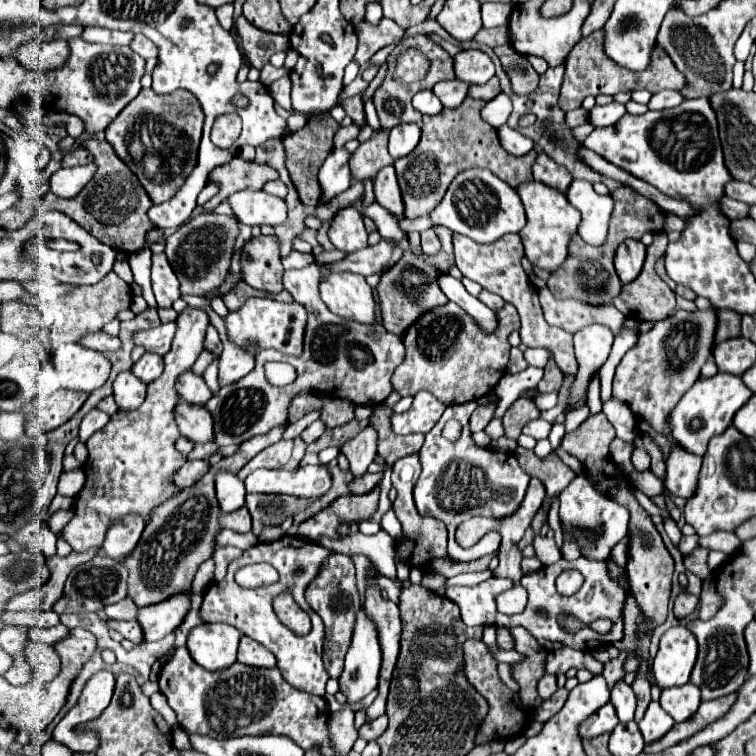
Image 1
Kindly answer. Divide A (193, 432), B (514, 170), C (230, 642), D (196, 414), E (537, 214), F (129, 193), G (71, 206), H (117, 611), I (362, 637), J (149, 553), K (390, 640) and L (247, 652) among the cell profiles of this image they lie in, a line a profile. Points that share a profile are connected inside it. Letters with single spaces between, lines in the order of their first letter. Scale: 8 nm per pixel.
A D
B
C
E
F G
H
I
J
K
L

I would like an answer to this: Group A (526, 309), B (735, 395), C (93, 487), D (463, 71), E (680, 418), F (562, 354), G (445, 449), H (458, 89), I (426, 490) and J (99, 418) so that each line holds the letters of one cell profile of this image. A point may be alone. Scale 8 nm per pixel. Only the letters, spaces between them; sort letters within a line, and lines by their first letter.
A F
B E
C
D
G I
H
J

